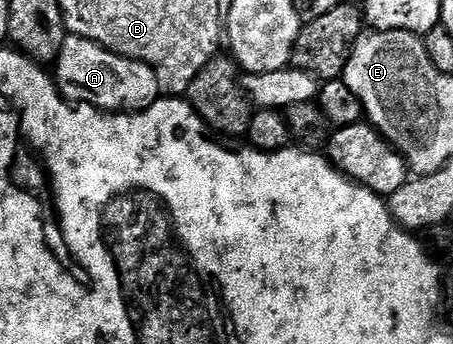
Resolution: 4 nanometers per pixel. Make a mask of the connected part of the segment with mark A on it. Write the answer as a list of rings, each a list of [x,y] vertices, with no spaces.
[[[68,34],[53,67],[53,78],[64,99],[72,104],[87,103],[104,113],[144,111],[161,98],[155,70],[139,59],[126,59],[88,39]]]

